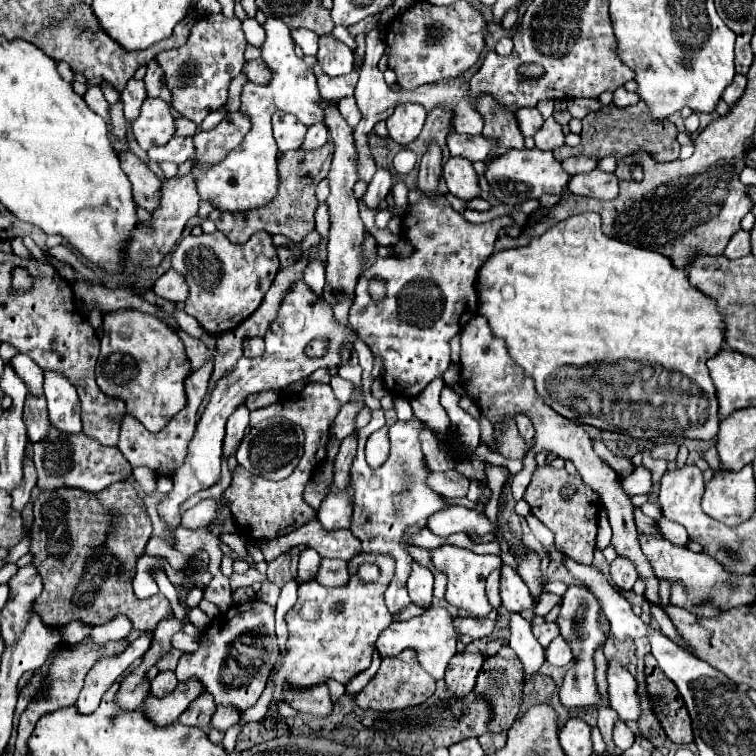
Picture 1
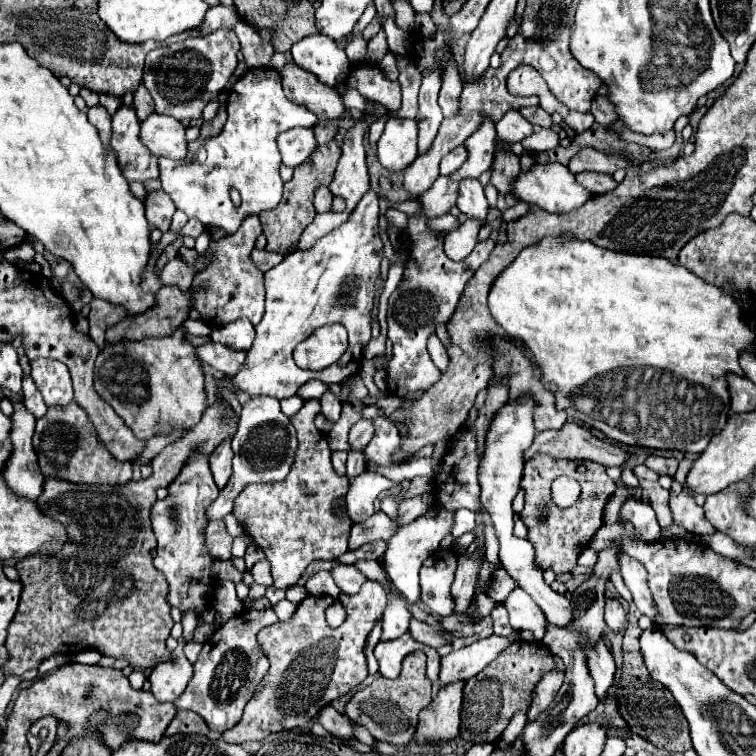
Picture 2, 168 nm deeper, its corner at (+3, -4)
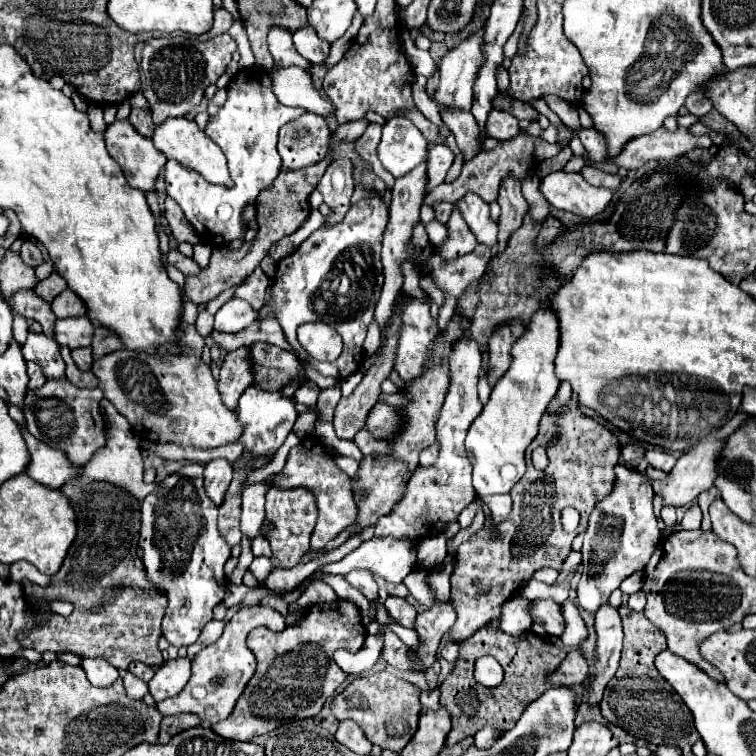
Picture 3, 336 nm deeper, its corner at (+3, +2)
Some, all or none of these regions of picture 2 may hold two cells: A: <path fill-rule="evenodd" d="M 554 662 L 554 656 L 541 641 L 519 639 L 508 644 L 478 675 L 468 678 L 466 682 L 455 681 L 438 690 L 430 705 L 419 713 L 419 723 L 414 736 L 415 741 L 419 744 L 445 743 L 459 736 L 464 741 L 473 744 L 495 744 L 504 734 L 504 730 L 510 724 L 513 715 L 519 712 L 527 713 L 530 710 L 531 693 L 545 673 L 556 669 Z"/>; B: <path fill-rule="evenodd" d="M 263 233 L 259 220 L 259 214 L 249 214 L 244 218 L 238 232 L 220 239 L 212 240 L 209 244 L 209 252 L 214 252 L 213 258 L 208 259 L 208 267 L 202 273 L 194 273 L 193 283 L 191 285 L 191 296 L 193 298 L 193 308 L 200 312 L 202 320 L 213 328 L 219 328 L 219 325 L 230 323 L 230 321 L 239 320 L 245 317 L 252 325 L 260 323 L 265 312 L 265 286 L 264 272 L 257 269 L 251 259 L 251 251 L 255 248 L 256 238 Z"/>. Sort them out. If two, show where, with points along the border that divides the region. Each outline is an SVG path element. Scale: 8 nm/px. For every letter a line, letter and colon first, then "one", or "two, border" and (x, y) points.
A: two, border (465, 682), (462, 687), (462, 703), (459, 711), (459, 735)
B: one

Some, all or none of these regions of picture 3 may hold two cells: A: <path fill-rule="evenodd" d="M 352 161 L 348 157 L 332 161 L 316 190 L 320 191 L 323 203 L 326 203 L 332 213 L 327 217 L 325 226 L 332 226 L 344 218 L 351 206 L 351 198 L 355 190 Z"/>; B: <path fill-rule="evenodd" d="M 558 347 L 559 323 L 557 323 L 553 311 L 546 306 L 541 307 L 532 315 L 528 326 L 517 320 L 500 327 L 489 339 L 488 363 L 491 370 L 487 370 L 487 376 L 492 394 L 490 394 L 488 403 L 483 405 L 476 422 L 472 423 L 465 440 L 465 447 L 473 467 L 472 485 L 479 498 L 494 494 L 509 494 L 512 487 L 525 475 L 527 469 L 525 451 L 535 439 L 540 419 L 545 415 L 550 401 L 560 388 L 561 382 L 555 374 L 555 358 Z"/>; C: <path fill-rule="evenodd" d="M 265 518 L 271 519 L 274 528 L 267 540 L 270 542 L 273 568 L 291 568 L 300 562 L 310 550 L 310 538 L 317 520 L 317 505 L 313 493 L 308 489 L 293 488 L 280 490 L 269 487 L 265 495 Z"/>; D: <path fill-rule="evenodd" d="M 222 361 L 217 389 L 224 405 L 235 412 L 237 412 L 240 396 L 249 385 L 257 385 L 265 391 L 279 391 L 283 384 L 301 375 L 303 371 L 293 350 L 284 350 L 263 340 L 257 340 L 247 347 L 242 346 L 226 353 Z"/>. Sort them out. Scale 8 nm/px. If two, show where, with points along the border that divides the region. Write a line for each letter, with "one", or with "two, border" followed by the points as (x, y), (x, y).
A: one
B: two, border (525, 326), (524, 332), (511, 347), (512, 358), (508, 369), (492, 388)
C: one
D: two, border (246, 347), (245, 355), (248, 358), (253, 383)

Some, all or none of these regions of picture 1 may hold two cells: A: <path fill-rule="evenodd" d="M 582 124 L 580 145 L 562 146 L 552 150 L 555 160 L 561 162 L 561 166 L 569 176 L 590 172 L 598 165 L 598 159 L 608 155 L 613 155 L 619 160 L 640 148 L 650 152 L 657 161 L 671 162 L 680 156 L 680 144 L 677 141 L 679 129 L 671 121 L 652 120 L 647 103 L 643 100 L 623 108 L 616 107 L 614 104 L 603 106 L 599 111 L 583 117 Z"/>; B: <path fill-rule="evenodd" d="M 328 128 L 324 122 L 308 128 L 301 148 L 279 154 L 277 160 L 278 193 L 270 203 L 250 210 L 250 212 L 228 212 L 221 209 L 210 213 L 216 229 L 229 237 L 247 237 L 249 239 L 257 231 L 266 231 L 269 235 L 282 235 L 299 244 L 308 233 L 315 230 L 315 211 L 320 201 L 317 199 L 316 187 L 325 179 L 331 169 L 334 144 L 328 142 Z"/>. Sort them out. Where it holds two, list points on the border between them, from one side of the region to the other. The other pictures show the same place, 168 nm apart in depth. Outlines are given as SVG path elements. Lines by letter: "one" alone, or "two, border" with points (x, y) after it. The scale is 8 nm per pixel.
A: two, border (598, 158), (579, 154), (569, 156), (561, 162)
B: two, border (327, 143), (312, 150), (299, 148)

